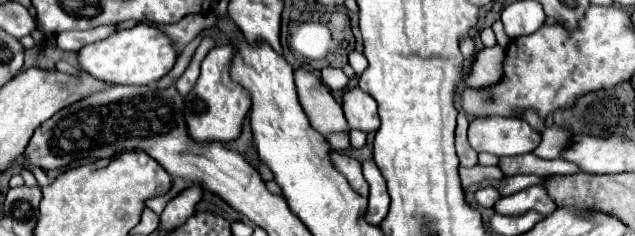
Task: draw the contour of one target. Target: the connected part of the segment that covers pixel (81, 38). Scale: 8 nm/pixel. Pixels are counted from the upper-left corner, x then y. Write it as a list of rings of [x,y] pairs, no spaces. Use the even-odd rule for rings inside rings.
[[[104,26],[104,28],[86,30],[86,32],[62,32],[62,34],[58,34],[58,48],[68,50],[68,52],[78,52],[86,44],[108,38],[108,34],[114,34],[114,30],[116,30],[116,26]]]

